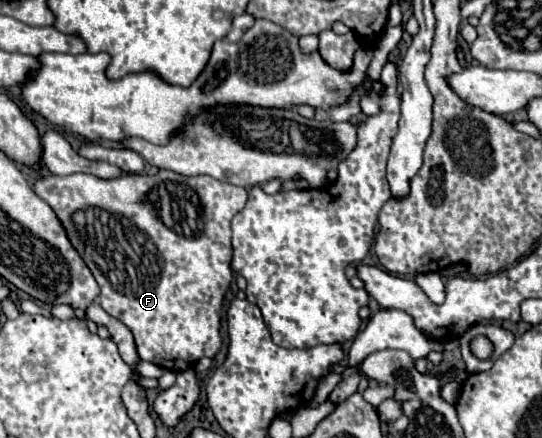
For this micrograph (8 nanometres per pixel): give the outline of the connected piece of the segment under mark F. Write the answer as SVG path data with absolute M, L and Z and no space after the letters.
M160 169L156 175L122 175L118 179L98 179L94 175L86 175L86 173L76 173L76 175L68 175L68 177L58 177L58 175L50 175L40 179L34 185L34 191L54 209L54 213L58 215L58 219L62 221L70 243L74 245L74 249L80 253L80 257L84 259L84 263L88 265L88 269L92 271L96 283L100 285L100 295L98 295L98 303L100 307L116 317L118 321L122 321L134 335L136 341L136 349L142 361L150 361L158 367L164 367L168 371L174 373L182 373L186 369L190 369L190 365L194 365L196 361L200 361L202 357L214 357L222 345L220 339L220 311L222 311L222 299L226 293L226 287L232 281L232 231L230 231L230 221L232 217L244 209L246 205L246 189L244 187L236 187L230 183L222 183L216 181L208 175L196 175L196 177L186 177L186 175L178 175L174 171L168 169Z

